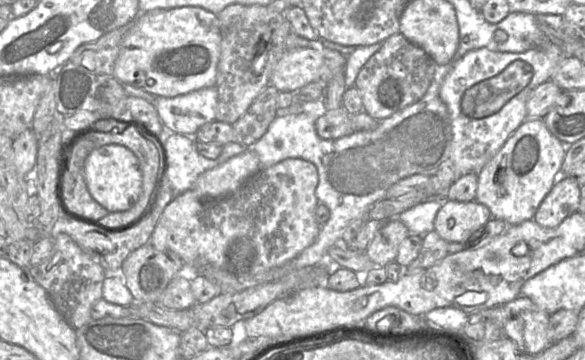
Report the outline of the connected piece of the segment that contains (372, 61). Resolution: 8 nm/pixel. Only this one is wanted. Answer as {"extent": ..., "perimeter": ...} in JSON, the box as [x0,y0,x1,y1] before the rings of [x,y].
{"extent":[355,33,436,121],"perimeter":[[[401,33],[393,34],[382,42],[381,48],[368,59],[355,80],[363,110],[381,121],[412,105],[425,95],[436,67],[436,62],[422,48]]]}

